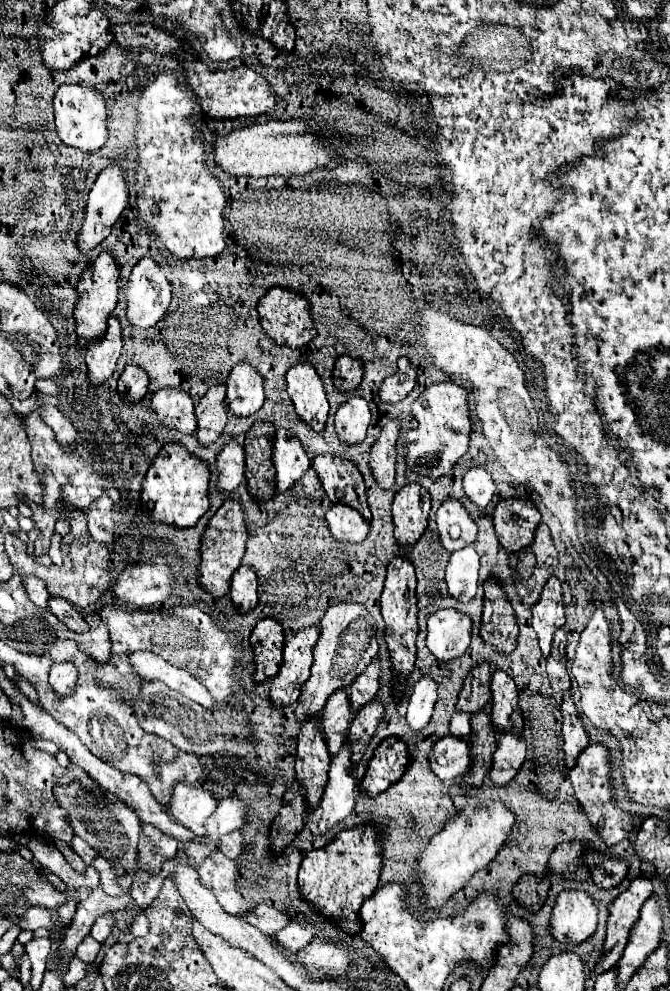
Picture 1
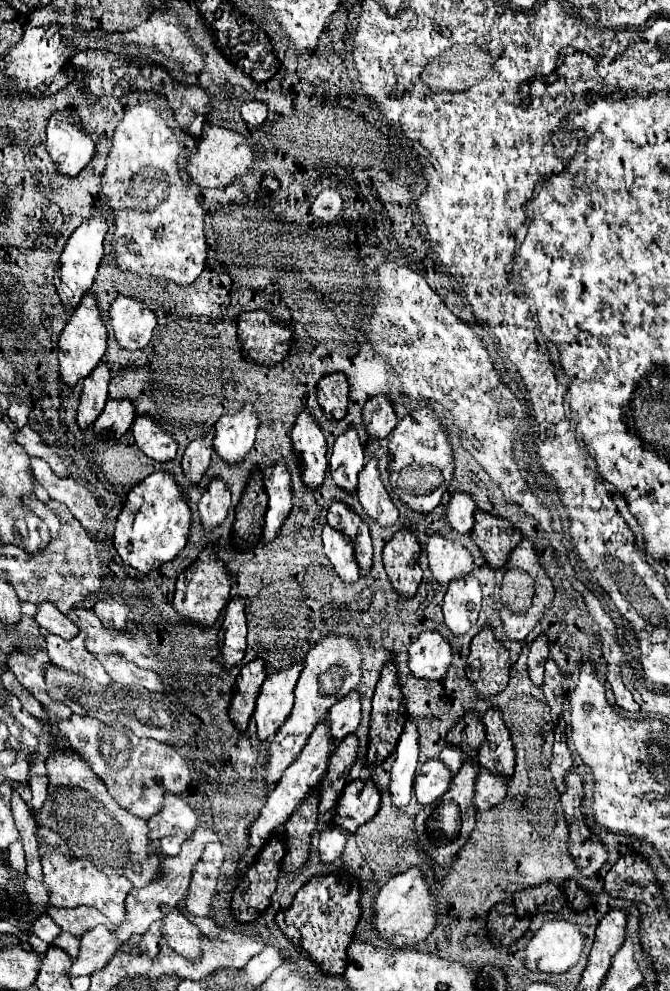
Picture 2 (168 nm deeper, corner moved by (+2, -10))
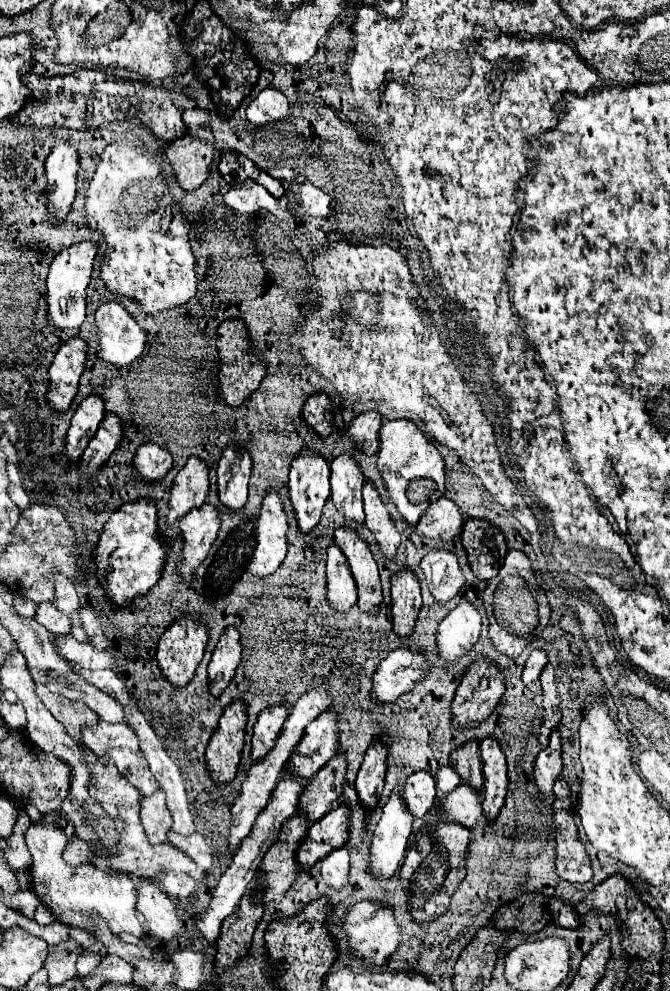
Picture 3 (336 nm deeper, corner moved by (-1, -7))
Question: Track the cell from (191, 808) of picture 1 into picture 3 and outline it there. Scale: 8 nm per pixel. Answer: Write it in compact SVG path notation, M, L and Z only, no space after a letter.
M154 792L152 796L140 800L140 820L150 844L166 842L166 832L172 826L172 816L166 808L164 792Z

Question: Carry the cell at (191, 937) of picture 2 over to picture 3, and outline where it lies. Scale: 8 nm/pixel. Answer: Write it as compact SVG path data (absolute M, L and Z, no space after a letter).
M156 884L136 886L136 912L144 916L150 932L160 940L174 940L184 930L174 902Z

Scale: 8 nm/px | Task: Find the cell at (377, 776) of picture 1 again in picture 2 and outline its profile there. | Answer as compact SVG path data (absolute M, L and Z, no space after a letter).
M373 777L347 783L337 807L335 823L347 833L355 833L357 827L367 823L381 805L381 789Z

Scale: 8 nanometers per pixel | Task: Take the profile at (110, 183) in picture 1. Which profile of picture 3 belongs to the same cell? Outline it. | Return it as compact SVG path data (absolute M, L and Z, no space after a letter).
M92 242L74 244L62 252L58 252L50 264L50 272L46 278L46 302L48 302L48 322L60 330L78 328L84 322L86 314L86 286L92 274L92 262L98 248Z

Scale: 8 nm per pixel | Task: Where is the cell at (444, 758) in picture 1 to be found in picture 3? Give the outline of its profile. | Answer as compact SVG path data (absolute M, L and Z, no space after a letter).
M416 772L408 776L400 790L400 796L404 800L408 814L412 814L414 818L426 816L430 808L434 808L434 800L436 800L434 776L428 772Z

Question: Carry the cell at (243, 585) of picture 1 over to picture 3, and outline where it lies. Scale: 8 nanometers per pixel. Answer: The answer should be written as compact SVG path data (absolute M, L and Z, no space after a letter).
M228 628L208 666L208 688L210 688L210 696L218 698L222 694L222 690L230 684L230 680L234 678L234 670L238 666L238 662L242 660L242 646L240 646L240 636L236 628Z

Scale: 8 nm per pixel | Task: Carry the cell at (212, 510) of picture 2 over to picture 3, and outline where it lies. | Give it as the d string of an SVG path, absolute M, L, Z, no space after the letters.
M204 504L204 508L196 508L194 512L182 518L180 534L182 534L184 546L180 556L182 558L180 568L176 570L176 574L184 580L184 584L192 582L194 570L208 556L208 550L216 540L218 526L220 526L218 512L210 504Z

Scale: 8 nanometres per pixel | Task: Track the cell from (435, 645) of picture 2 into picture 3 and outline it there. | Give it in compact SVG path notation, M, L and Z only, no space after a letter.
M396 648L388 654L372 676L370 700L376 704L394 702L400 694L414 688L414 684L426 674L426 656L412 648Z

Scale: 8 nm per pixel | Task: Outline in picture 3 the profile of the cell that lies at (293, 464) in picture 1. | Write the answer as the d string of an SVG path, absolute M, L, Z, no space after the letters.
M270 490L264 498L256 522L256 530L254 530L256 546L246 566L246 572L264 578L278 570L278 566L286 556L286 530L288 530L288 520L282 508L282 500L278 492Z

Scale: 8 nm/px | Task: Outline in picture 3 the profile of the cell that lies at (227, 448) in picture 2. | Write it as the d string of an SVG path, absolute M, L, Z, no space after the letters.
M230 444L218 464L218 498L232 512L240 512L246 504L250 480L250 454L238 452Z

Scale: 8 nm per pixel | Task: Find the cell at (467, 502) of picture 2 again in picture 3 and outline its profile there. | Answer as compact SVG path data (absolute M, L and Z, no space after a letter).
M438 498L428 504L426 512L420 516L416 524L416 534L448 542L462 532L462 514L458 506L448 498Z

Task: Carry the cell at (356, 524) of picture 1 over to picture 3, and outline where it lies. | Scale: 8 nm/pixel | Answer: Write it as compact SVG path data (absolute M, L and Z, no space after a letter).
M336 544L328 548L328 564L326 564L326 588L328 602L338 612L348 612L356 604L356 588L350 570L346 568L346 558Z

